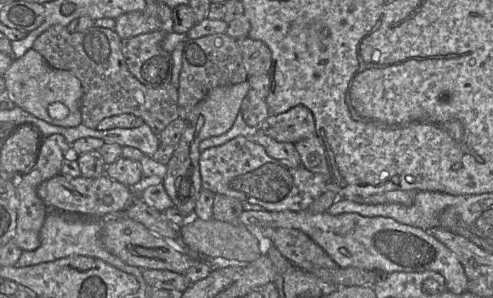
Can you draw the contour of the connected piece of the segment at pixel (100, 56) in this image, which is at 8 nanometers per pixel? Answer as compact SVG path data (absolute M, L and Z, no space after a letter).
M56 24L45 30L34 42L33 49L54 69L73 73L81 82L81 123L96 130L105 118L132 114L141 118L155 135L179 118L178 89L167 84L158 88L146 87L129 71L121 49L121 38L114 31L93 26L83 32L70 32Z

